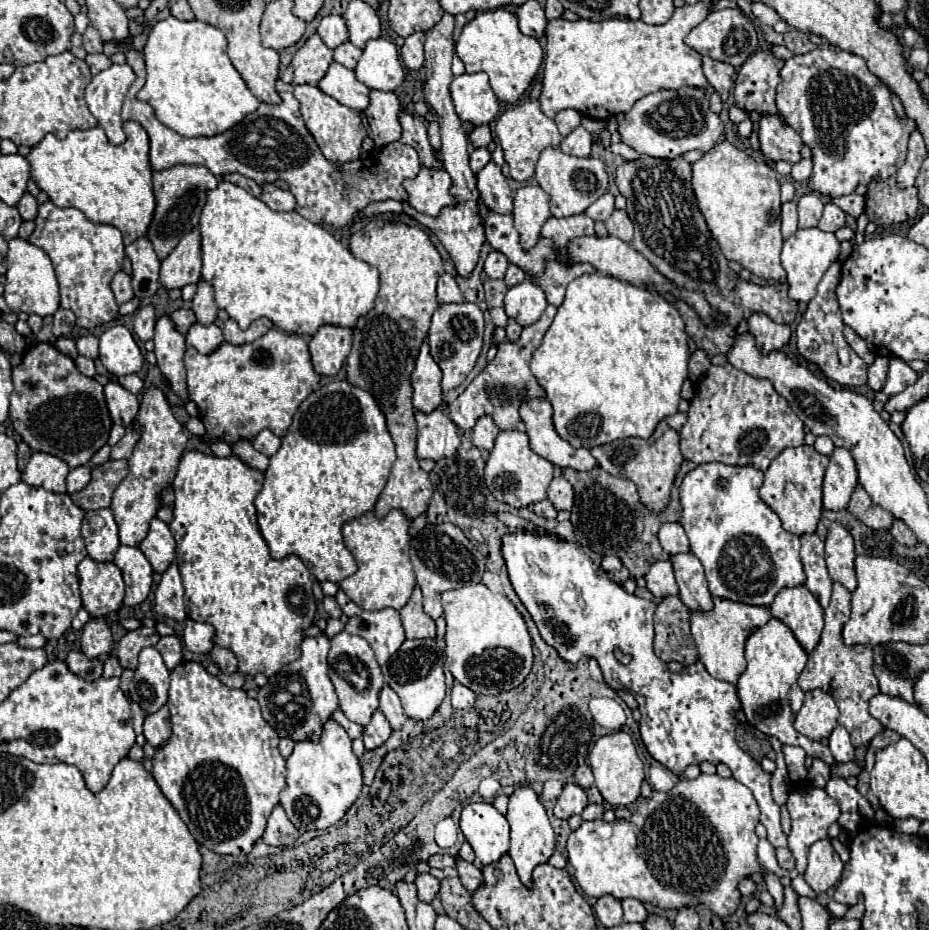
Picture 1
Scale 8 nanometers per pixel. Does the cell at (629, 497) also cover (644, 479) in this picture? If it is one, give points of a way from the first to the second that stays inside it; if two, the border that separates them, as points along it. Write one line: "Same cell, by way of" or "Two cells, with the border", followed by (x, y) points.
Two cells, with the border (612, 475), (633, 481), (637, 486), (641, 503), (654, 511)

